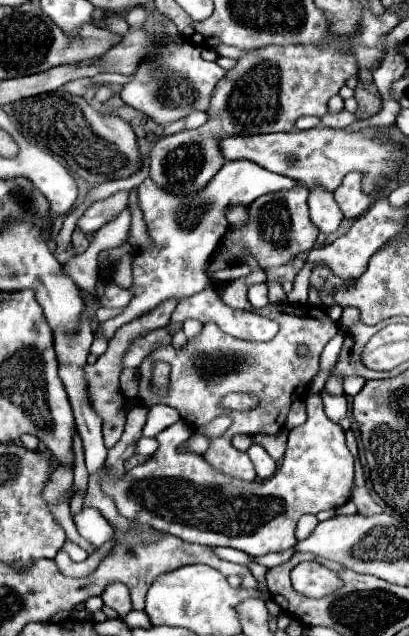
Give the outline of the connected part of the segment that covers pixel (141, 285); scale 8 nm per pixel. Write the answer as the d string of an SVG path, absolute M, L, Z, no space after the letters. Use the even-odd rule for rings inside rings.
M234 160L232 164L224 164L220 172L210 180L208 188L188 198L172 196L152 184L150 178L146 178L144 184L138 188L138 198L150 238L154 240L154 248L148 252L138 252L134 256L134 282L130 288L134 292L134 298L120 316L102 324L102 336L108 340L122 324L146 314L168 298L182 300L208 288L210 280L204 274L208 254L204 256L204 252L214 252L222 234L226 234L228 222L224 220L224 212L228 210L228 206L250 204L264 194L292 190L296 186L302 186L302 182L268 172L248 160Z

